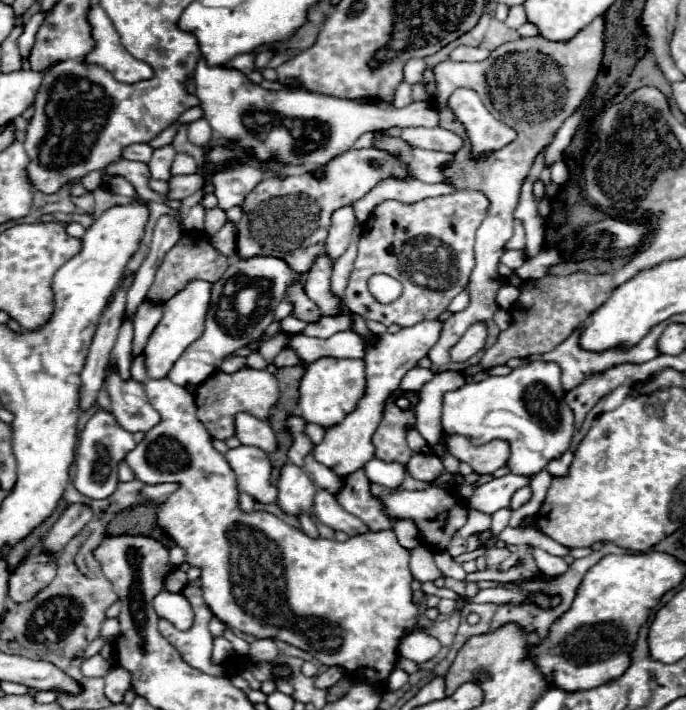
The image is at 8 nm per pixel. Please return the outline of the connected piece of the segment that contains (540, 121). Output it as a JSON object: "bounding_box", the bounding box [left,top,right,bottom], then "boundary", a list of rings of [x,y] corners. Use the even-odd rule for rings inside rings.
{"bounding_box":[428,18,604,372],"boundary":[[[596,18],[592,24],[580,30],[580,34],[572,36],[568,42],[548,42],[548,38],[540,38],[540,36],[520,38],[516,42],[502,44],[482,62],[472,64],[472,62],[448,60],[434,68],[434,80],[438,84],[438,96],[434,100],[434,106],[440,112],[442,128],[456,132],[464,140],[468,138],[468,134],[464,134],[464,126],[460,126],[452,110],[448,110],[448,98],[452,96],[452,90],[468,88],[468,90],[476,90],[484,106],[492,110],[492,116],[504,122],[506,126],[512,126],[512,130],[516,130],[518,136],[508,146],[500,150],[492,150],[488,158],[480,158],[480,162],[472,162],[466,150],[460,152],[458,164],[466,170],[464,188],[484,192],[492,206],[490,206],[488,218],[482,222],[482,226],[476,232],[476,266],[468,282],[470,304],[466,310],[452,314],[452,318],[444,322],[438,344],[428,352],[428,358],[432,360],[432,372],[444,372],[444,370],[462,372],[468,366],[474,366],[476,362],[480,362],[484,350],[492,346],[500,334],[500,328],[492,320],[494,312],[500,308],[496,302],[496,294],[504,286],[504,278],[498,274],[498,262],[502,254],[506,252],[506,242],[512,238],[512,220],[514,220],[514,210],[518,204],[520,184],[528,176],[534,156],[540,152],[540,148],[552,142],[564,118],[570,116],[580,106],[582,98],[588,92],[588,86],[596,78],[600,70],[600,62],[602,62],[602,50],[604,50],[602,30],[604,30],[604,18]],[[476,320],[488,322],[488,340],[486,340],[484,350],[480,350],[476,356],[472,356],[466,362],[452,362],[450,348],[462,338],[466,328],[474,324]]]}

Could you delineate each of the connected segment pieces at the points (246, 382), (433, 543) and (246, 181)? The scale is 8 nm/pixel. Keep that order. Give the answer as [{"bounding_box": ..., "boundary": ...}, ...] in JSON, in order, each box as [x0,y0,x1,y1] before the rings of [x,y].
[{"bounding_box":[196,368,280,442],"boundary":[[[242,368],[234,374],[224,374],[222,370],[214,372],[206,382],[198,386],[196,392],[196,406],[198,406],[198,420],[206,426],[206,430],[212,434],[212,438],[226,442],[228,438],[236,436],[234,418],[240,412],[252,414],[260,420],[268,420],[268,414],[272,406],[278,402],[280,390],[276,378],[266,370],[254,370],[254,368]]]},{"bounding_box":[380,486,466,550],"boundary":[[[428,486],[422,492],[400,490],[400,492],[382,496],[380,502],[384,506],[384,512],[390,518],[412,518],[420,530],[422,544],[426,544],[432,550],[444,548],[444,542],[450,540],[454,536],[454,532],[460,526],[464,526],[464,522],[466,522],[466,502],[462,502],[454,492],[446,492],[436,486]]]},{"bounding_box":[214,164,266,210],"boundary":[[[238,164],[224,172],[216,172],[214,174],[214,194],[218,196],[218,206],[222,210],[228,210],[228,208],[244,202],[244,198],[264,178],[266,178],[264,172],[260,172],[258,168],[248,166],[248,164]]]}]

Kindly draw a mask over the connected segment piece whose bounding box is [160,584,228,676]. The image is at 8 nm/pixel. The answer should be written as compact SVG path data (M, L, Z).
M188 584L182 592L192 604L194 626L186 632L180 632L166 620L160 620L162 636L180 652L180 656L192 668L198 668L210 676L228 676L228 666L212 664L212 634L208 630L208 620L212 618L212 612L202 600L202 590L194 584Z

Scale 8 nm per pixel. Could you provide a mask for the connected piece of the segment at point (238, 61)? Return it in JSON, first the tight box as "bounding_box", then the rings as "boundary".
{"bounding_box":[228,54,256,74],"boundary":[[[240,54],[240,58],[232,58],[232,62],[228,62],[228,66],[242,70],[244,74],[250,74],[254,70],[254,58],[256,58],[256,54]]]}

